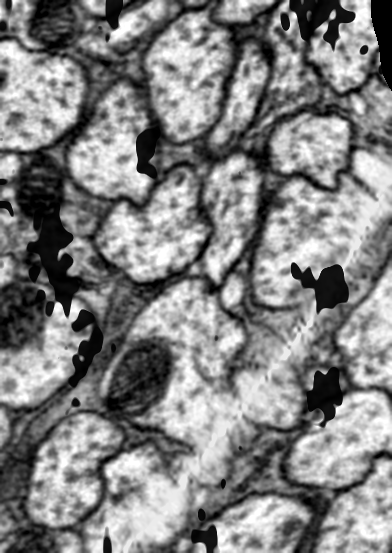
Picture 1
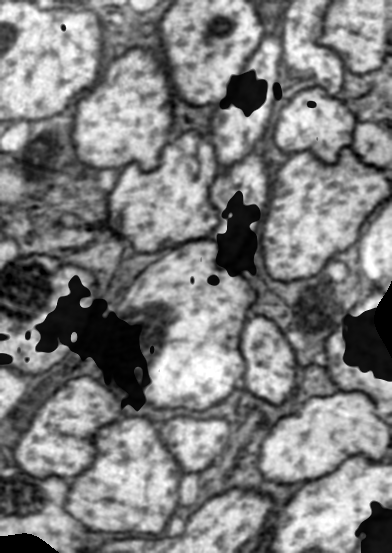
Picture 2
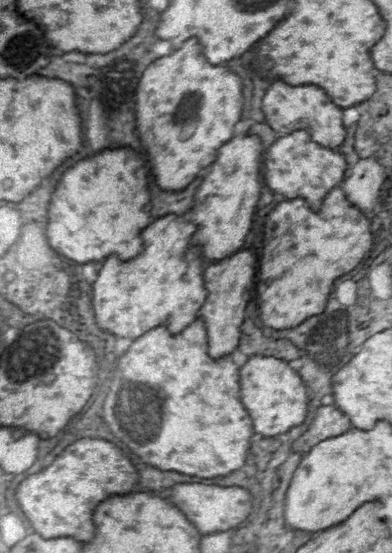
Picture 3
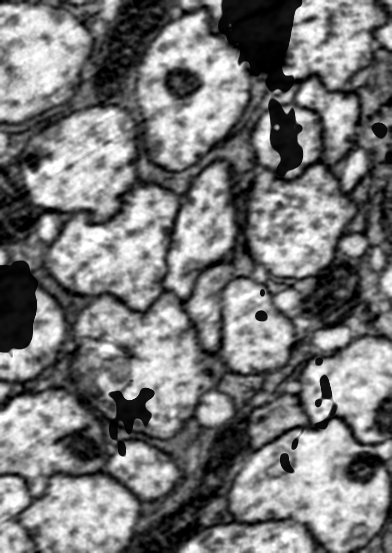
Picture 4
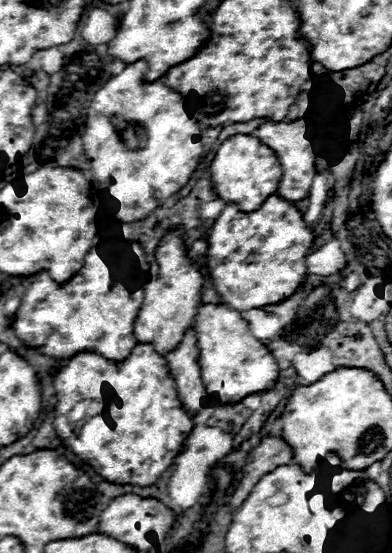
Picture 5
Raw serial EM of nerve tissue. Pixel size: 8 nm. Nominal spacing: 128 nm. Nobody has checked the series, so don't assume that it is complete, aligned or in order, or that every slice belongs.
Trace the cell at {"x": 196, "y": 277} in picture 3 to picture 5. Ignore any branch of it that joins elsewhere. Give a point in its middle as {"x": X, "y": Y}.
{"x": 95, "y": 311}

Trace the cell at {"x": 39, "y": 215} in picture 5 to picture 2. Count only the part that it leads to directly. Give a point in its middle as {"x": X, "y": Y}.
{"x": 127, "y": 120}

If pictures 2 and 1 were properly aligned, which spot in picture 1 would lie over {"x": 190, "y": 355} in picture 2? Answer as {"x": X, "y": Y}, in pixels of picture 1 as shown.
{"x": 184, "y": 399}

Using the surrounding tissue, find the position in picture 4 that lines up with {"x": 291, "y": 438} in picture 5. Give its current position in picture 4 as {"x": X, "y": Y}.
{"x": 297, "y": 410}

